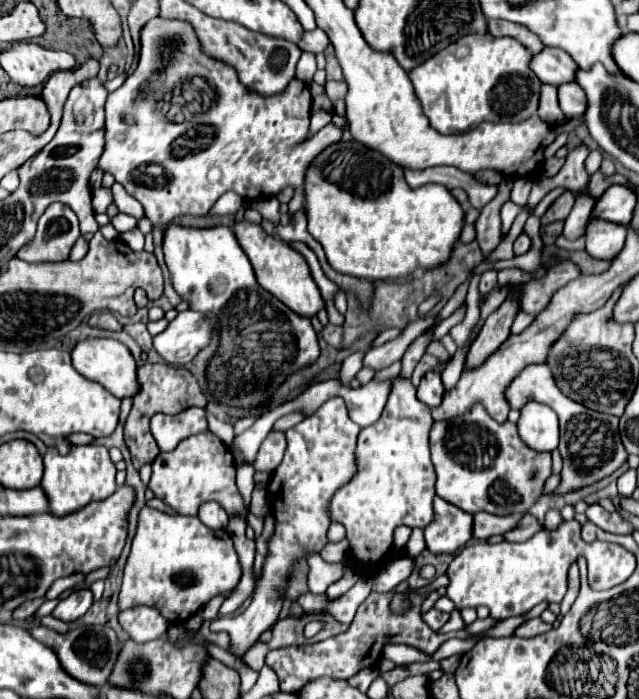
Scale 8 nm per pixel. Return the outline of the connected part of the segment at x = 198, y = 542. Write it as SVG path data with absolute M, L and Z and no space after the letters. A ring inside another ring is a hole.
M144 506L138 530L124 567L120 610L132 606L156 606L170 624L184 624L214 596L230 592L242 578L242 566L226 530L210 530L196 516L168 516Z

